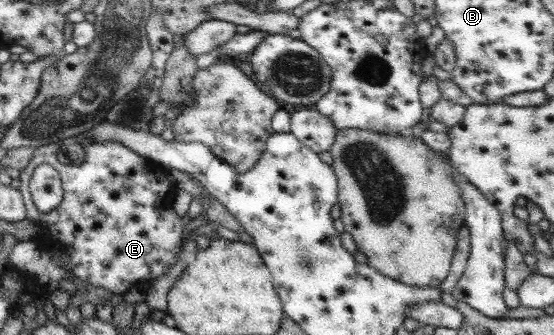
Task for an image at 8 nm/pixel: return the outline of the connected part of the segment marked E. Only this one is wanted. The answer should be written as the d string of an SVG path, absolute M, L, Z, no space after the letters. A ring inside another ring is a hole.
M57 140L56 142L46 143L44 146L37 146L34 148L34 155L30 157L30 163L26 165L21 171L19 171L18 180L20 181L20 186L18 188L18 192L22 197L23 205L25 206L25 219L30 220L32 223L37 224L38 227L41 227L41 237L40 241L38 241L38 248L46 251L49 254L51 251L53 254L52 263L55 266L58 266L60 269L66 268L72 275L87 283L88 285L92 285L96 288L102 288L104 290L108 290L110 294L123 294L124 292L128 292L132 286L139 287L141 284L147 282L147 284L152 284L156 278L159 278L164 274L164 272L171 266L176 258L178 258L178 254L181 250L181 241L182 238L182 229L184 225L182 224L182 220L178 217L175 212L171 209L171 195L174 192L174 186L170 182L170 179L167 177L168 172L167 169L161 167L159 164L152 163L146 158L142 158L138 156L138 154L134 154L129 148L126 146L122 146L120 142L114 142L114 140L106 140L106 142L92 142L92 144L82 143L81 146L84 149L85 157L84 161L78 165L70 165L70 164L62 164L56 159L56 154L60 152L60 145L63 143L61 140ZM40 164L48 164L56 170L58 173L58 177L60 177L60 183L62 183L62 201L54 210L51 212L42 213L39 212L32 203L32 198L30 196L30 192L28 190L29 180L32 176L32 171L36 168L36 166Z

